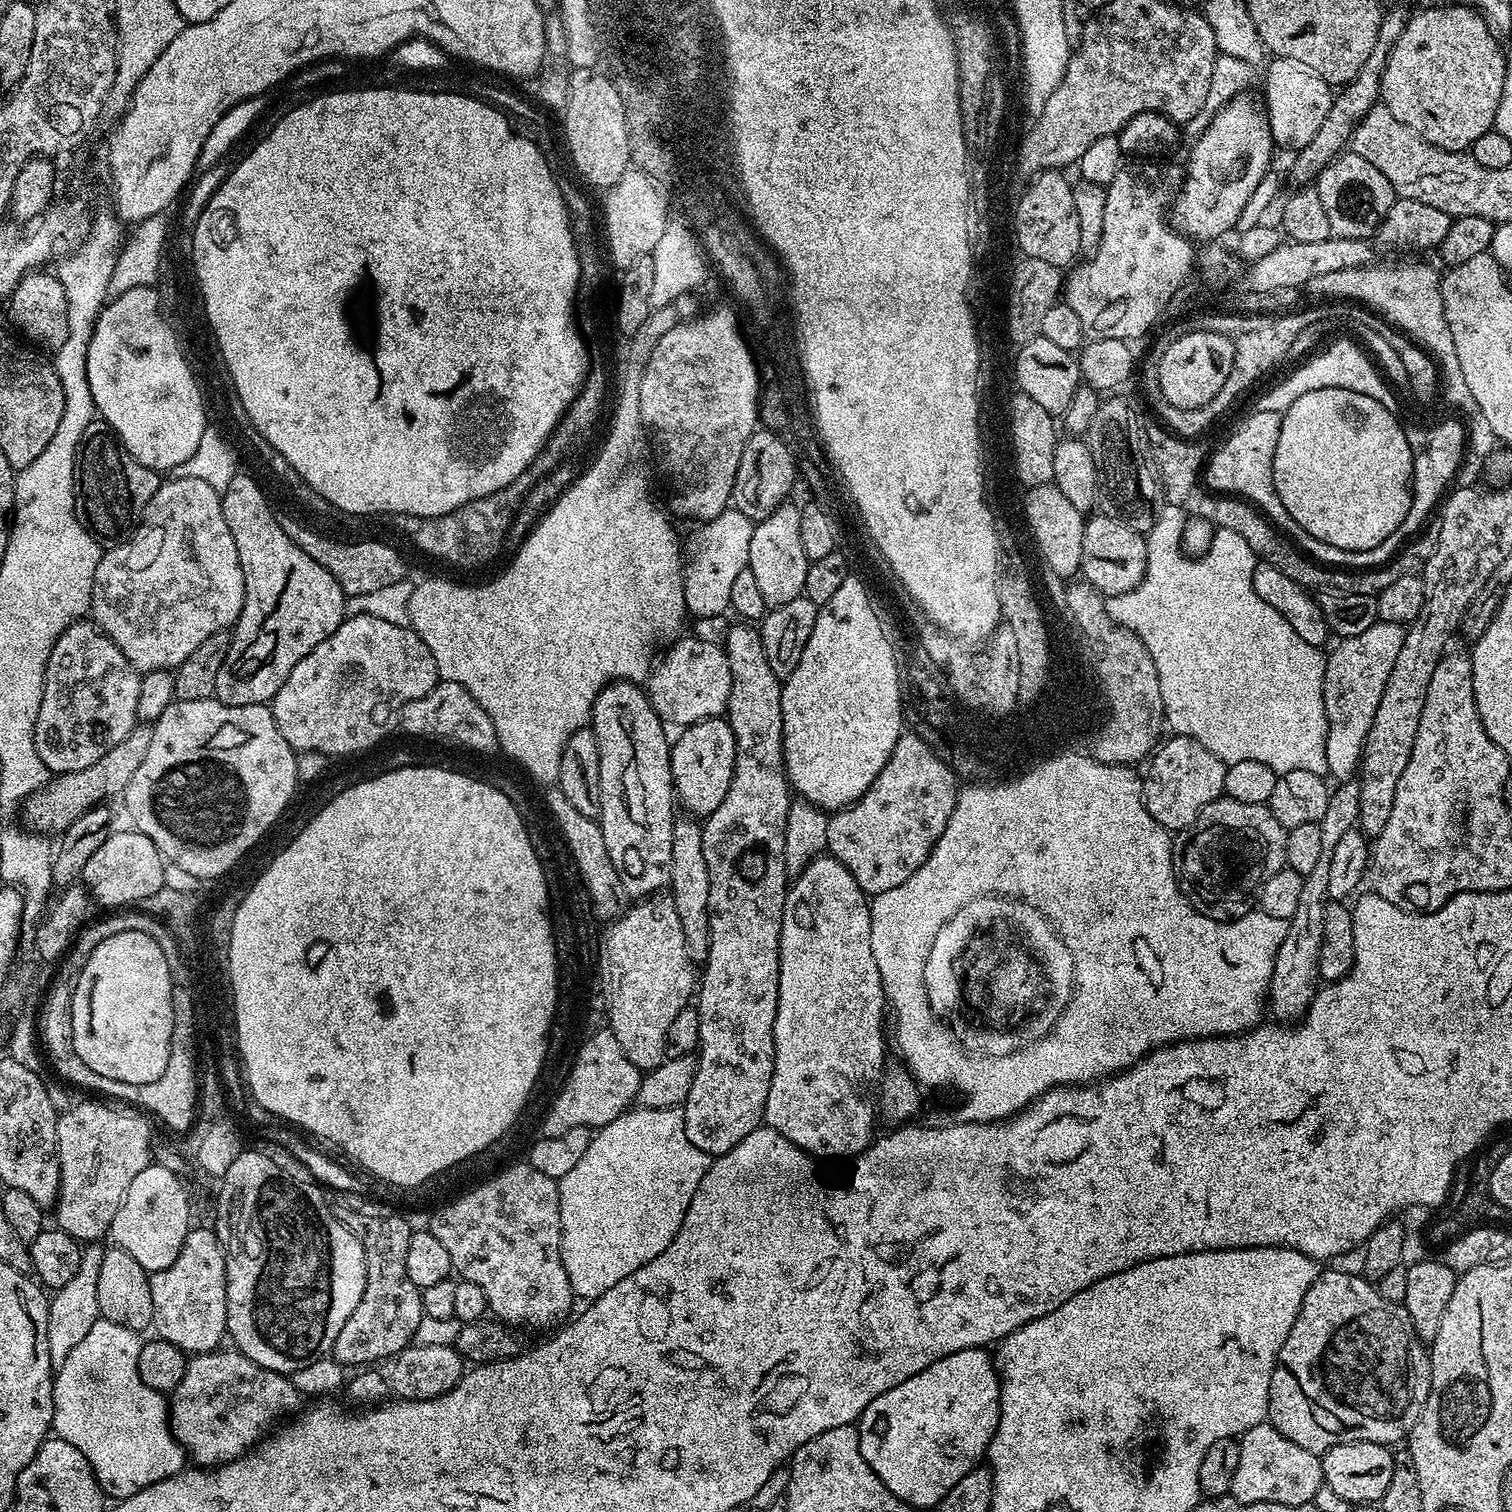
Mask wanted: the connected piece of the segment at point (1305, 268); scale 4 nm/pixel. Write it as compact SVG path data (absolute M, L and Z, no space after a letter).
M1333 238L1326 242L1281 242L1274 251L1264 258L1251 261L1247 269L1246 288L1262 292L1288 286L1297 290L1303 289L1314 278L1322 274L1331 274L1333 270L1350 270L1371 265L1373 245L1367 239L1351 240L1350 238Z

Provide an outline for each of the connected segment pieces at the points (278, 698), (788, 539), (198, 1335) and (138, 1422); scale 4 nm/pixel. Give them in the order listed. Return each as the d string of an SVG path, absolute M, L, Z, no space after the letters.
M348 616L330 638L290 670L290 678L282 682L270 707L278 730L282 730L282 738L297 753L325 752L328 758L348 758L351 752L374 747L391 728L397 727L402 706L430 694L439 680L434 654L430 654L426 642L411 627L394 626L394 622L382 622L382 618Z
M785 502L766 519L759 521L750 538L748 567L758 582L758 590L769 609L782 606L791 599L798 598L804 590L809 558L802 550L802 530L800 529L800 508Z
M193 1227L182 1242L180 1253L168 1269L149 1275L150 1298L154 1298L154 1332L157 1337L174 1346L178 1346L185 1354L214 1352L221 1347L220 1339L225 1339L228 1331L228 1315L226 1314L226 1262L224 1247L211 1227Z
M98 1319L58 1366L52 1382L52 1432L82 1450L105 1497L116 1502L186 1467L185 1450L172 1435L165 1393L150 1390L138 1378L141 1343L141 1333Z

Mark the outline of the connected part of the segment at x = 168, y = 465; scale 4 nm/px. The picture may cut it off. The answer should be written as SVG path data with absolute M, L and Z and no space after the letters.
M130 290L128 296L114 298L105 303L96 324L92 327L92 337L86 354L86 378L90 382L90 394L96 403L97 413L105 424L111 426L113 432L116 433L116 439L124 445L125 450L135 460L142 462L142 466L153 468L161 474L168 474L171 473L174 466L182 466L182 462L186 462L186 458L190 458L190 454L194 454L194 450L198 450L198 442L202 442L202 434L206 427L206 396L202 390L192 390L198 380L188 380L188 376L184 376L184 360L176 360L176 346L168 344L168 332L164 332L164 328L160 328L160 320L152 320L152 298L138 296L136 290Z

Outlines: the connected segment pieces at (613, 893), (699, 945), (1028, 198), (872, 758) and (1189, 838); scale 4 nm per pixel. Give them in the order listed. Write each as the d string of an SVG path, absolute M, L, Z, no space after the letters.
M552 787L546 793L546 805L551 818L555 820L555 825L560 829L560 835L564 837L565 846L572 857L576 871L579 872L580 880L588 891L591 911L600 920L601 918L604 919L604 922L615 920L617 916L621 916L625 912L630 897L628 891L622 886L622 878L618 878L618 870L614 870L614 862L610 862L610 854L606 850L606 838L602 838L602 830L599 823L593 817L582 814L582 810L574 810L574 806L570 806L570 801L566 799L566 794L562 794L559 787Z
M695 819L676 820L674 846L670 850L670 895L674 910L678 910L678 922L682 922L682 934L686 934L688 957L694 962L708 958L708 895L710 894L710 870L706 870L706 854L702 854L702 827Z
M1060 170L1038 172L1031 177L1028 189L1014 204L1011 213L1011 231L1014 233L1014 244L1024 251L1027 258L1039 258L1050 262L1050 266L1064 270L1077 263L1081 255L1080 243L1082 234L1078 227L1078 209L1074 206L1073 181L1064 177Z
M847 577L838 591L832 595L830 602L819 605L817 620L814 622L813 633L802 650L801 657L788 678L783 681L780 689L782 702L782 726L784 727L784 771L788 773L788 782L791 791L801 800L808 800L815 807L823 810L839 810L854 803L878 778L882 766L890 758L898 738L902 735L900 720L902 713L899 710L896 698L896 667L892 665L892 652L888 652L888 644L884 644L884 636L880 636L880 628L876 628L876 616L872 616L872 609L868 608L868 600L864 600L864 588L856 577Z
M1221 795L1219 800L1210 802L1196 815L1189 828L1175 837L1173 854L1179 869L1177 881L1181 892L1203 916L1212 920L1229 921L1245 916L1257 907L1258 893L1266 878L1285 867L1287 837L1286 829L1280 825L1278 818L1274 818L1267 804L1238 802Z

